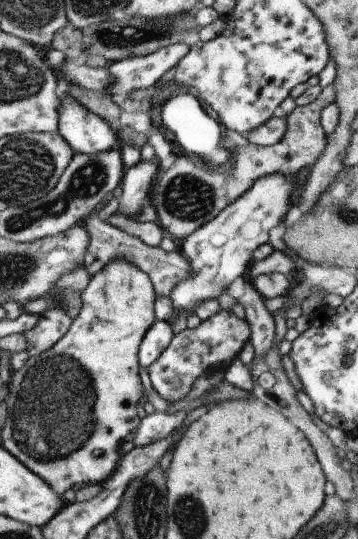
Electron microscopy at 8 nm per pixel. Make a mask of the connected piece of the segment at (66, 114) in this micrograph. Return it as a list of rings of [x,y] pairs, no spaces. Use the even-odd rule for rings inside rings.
[[[68,92],[60,100],[59,133],[73,145],[76,153],[95,155],[121,148],[118,132],[101,116],[90,112]]]

